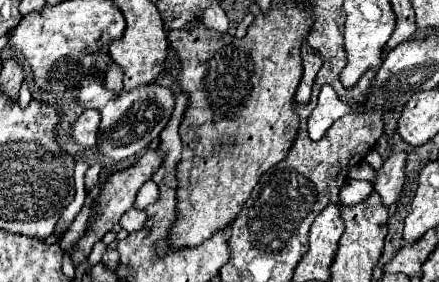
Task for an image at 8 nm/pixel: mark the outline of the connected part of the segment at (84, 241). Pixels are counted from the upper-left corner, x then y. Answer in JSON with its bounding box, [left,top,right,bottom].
[73,147,163,265]

